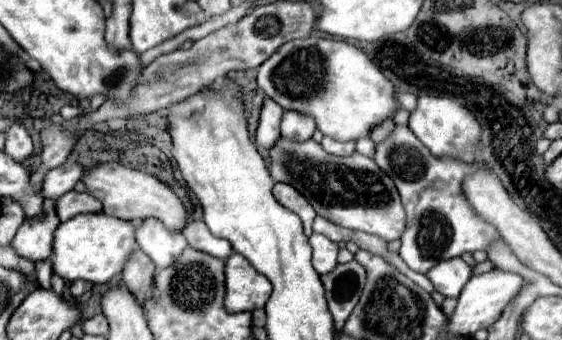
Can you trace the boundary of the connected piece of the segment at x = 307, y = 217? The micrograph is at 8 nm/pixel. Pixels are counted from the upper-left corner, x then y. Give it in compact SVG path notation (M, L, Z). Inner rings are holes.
M275 184L273 188L273 196L277 198L277 202L285 208L289 208L291 212L295 212L303 226L305 226L305 236L311 236L313 230L311 230L311 224L313 224L313 218L315 218L315 210L311 208L311 204L307 204L307 198L303 194L299 194L295 188L291 188L289 184Z

